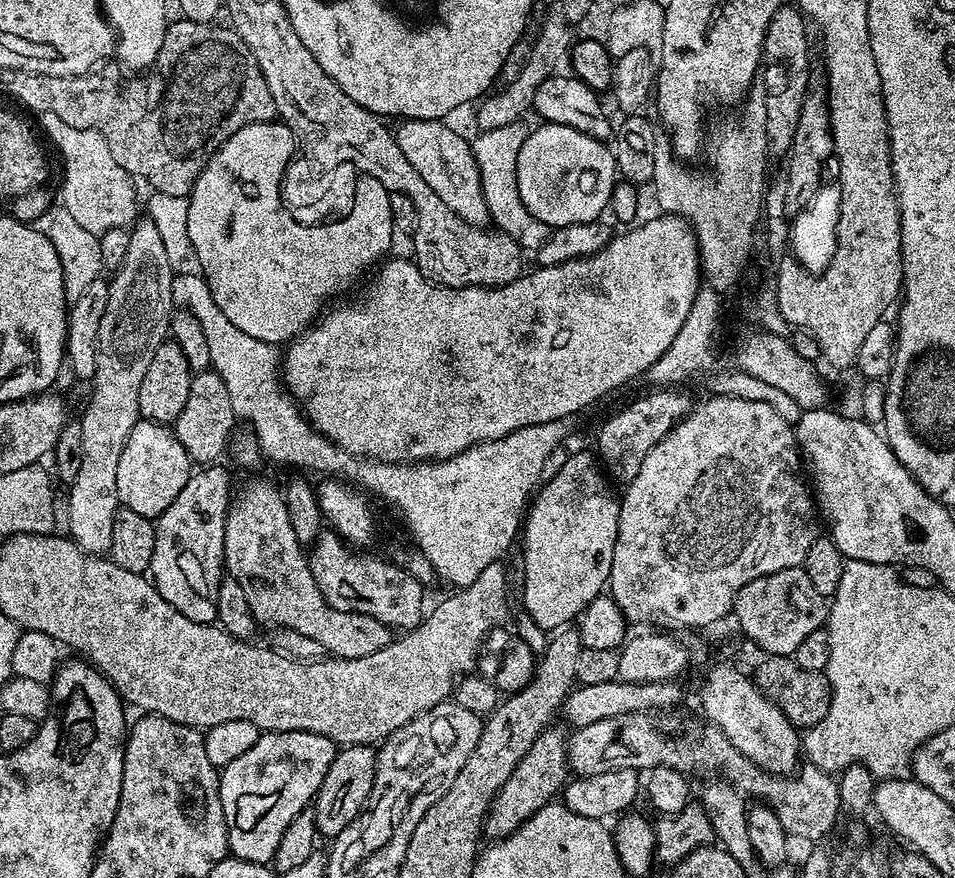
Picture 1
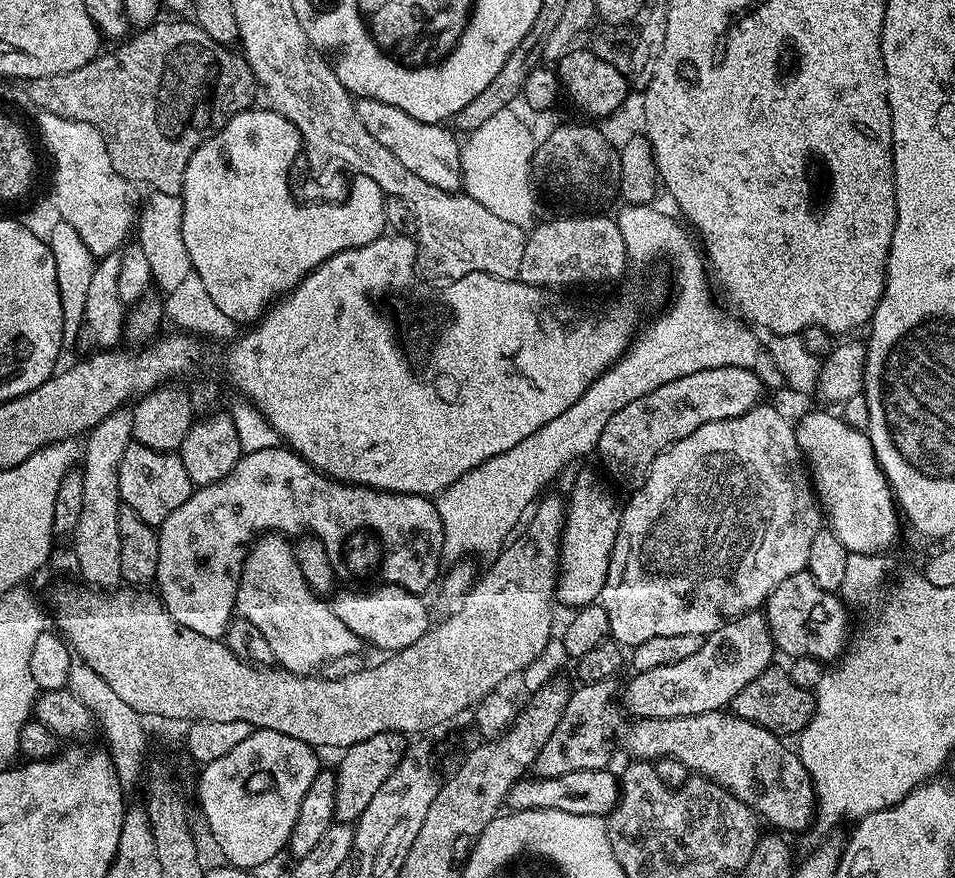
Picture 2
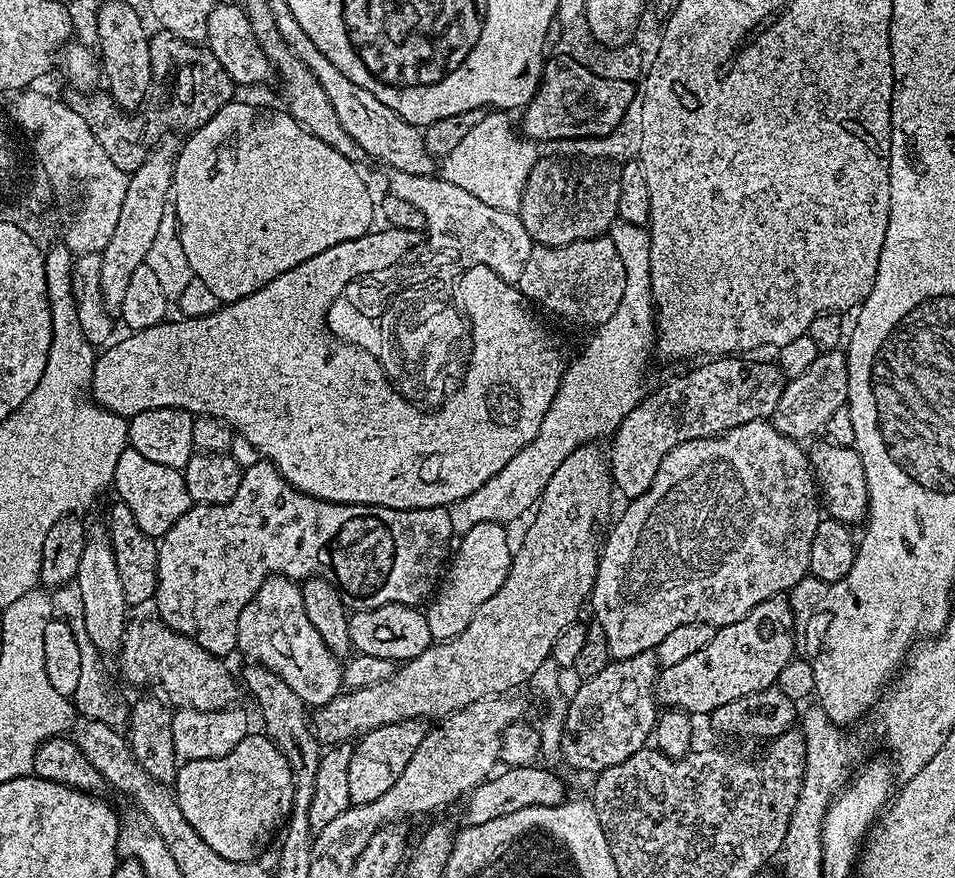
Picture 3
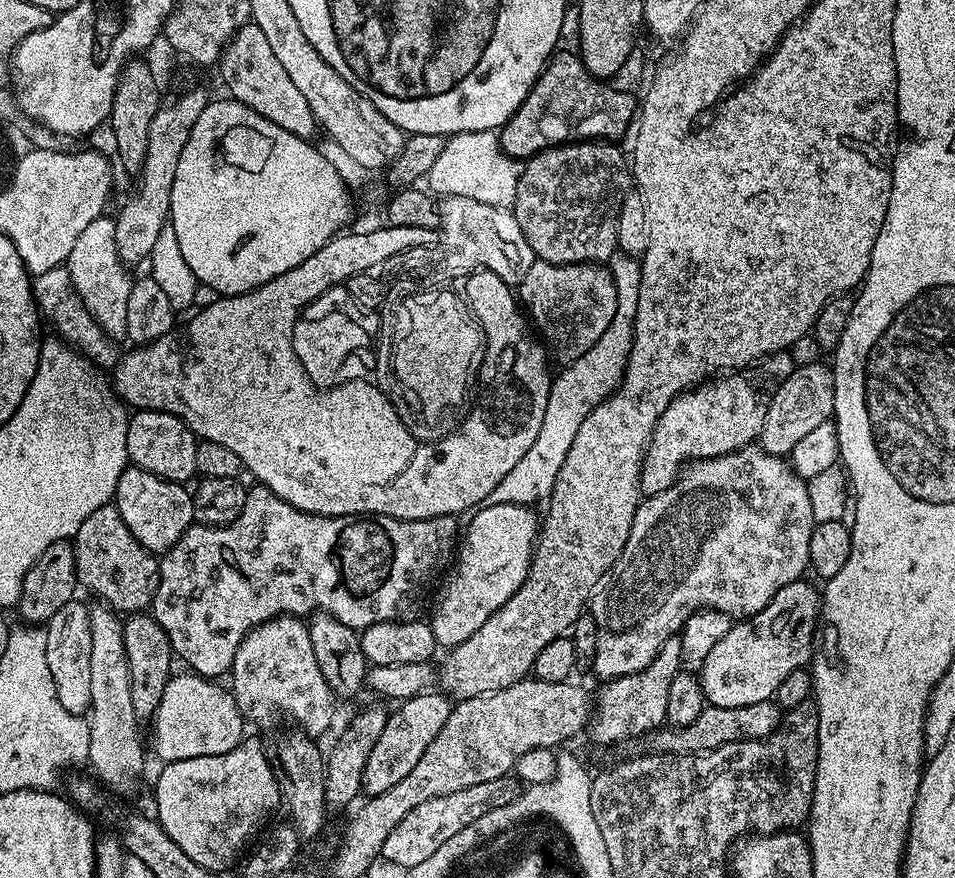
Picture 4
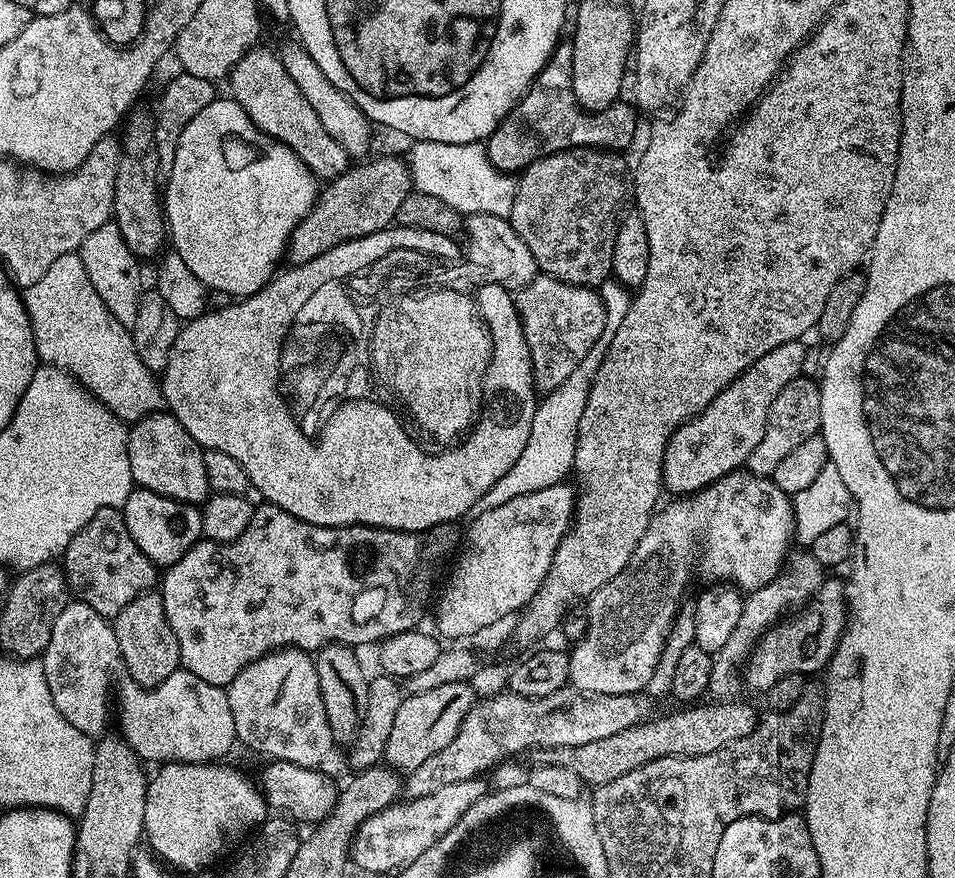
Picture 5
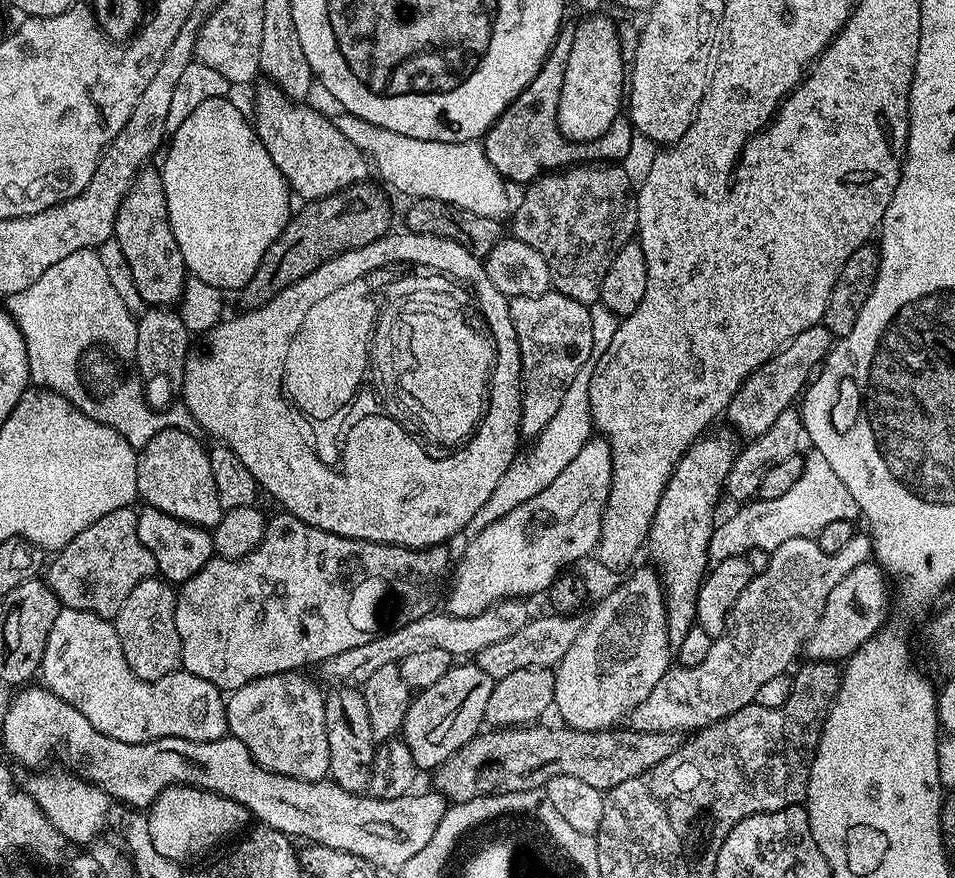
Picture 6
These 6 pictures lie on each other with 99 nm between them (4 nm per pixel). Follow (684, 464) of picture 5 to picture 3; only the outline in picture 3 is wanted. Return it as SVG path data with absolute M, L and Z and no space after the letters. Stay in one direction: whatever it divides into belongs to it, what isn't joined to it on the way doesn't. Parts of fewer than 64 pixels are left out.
M729 354L719 358L708 358L697 368L668 380L657 392L649 391L626 418L611 433L612 449L606 452L606 463L612 473L612 482L617 493L624 495L625 501L638 498L650 490L650 482L654 482L654 474L658 474L658 466L662 466L662 458L674 450L674 446L682 446L682 442L694 442L698 438L721 436L724 432L734 430L734 426L742 426L746 422L768 420L778 406L778 398L782 398L782 390L786 383L783 370L776 362L767 364L756 358L741 358Z

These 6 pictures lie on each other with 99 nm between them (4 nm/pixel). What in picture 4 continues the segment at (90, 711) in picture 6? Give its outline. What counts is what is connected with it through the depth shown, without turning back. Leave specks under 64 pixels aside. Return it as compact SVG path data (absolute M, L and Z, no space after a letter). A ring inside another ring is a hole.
M74 598L54 614L46 625L42 636L42 647L46 654L46 666L50 666L50 678L54 682L56 701L60 704L61 713L83 717L88 710L90 702L90 618L88 617L89 605L79 604L79 599ZM180 674L173 675L169 680L166 690L162 694L162 698L158 702L158 710L153 714L150 721L150 727L152 727L152 744L150 740L150 748L156 751L156 756L160 759L160 762L171 762L173 760L185 760L186 758L206 758L210 754L227 754L230 750L234 750L245 739L246 733L244 733L244 727L246 727L246 721L244 715L238 710L236 705L236 697L232 695L231 691L227 687L224 688L212 678L205 678L195 674L187 674L188 676L180 676Z

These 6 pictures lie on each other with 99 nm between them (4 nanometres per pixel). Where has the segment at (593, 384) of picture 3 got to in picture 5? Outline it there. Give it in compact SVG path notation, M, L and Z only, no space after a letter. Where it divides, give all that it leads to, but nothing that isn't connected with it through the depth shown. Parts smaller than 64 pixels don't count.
M615 278L607 279L598 288L604 309L606 310L606 327L604 332L590 346L590 354L578 362L578 370L558 386L558 390L547 393L537 403L534 414L534 426L530 426L530 438L526 438L526 450L518 457L518 462L490 486L490 490L475 506L477 513L494 510L494 506L502 506L502 502L510 502L510 498L518 498L522 494L534 494L534 490L546 490L546 486L565 483L573 471L574 450L578 438L578 422L582 418L582 410L586 410L586 398L590 398L590 386L602 366L602 358L618 330L622 326L622 318L626 318L626 310L630 303L629 289L619 284Z

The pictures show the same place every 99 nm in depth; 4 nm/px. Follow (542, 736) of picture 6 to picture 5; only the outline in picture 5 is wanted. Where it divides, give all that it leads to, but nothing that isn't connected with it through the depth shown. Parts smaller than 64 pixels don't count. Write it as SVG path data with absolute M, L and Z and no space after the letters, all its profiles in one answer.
M736 702L704 703L686 706L682 712L672 712L669 716L657 715L646 719L641 724L630 726L630 730L618 730L618 734L610 734L610 738L586 742L586 746L543 749L539 753L539 763L568 767L578 774L585 785L599 786L614 782L614 778L622 778L622 774L630 774L630 770L638 770L658 758L714 754L714 750L722 750L728 744L738 742L738 738L746 738L746 734L756 729L758 712L750 705L732 704Z

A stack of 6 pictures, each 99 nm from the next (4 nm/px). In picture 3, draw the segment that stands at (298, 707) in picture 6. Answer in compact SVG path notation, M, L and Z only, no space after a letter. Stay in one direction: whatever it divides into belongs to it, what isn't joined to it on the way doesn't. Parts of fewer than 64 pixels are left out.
M287 576L265 578L246 610L238 614L236 646L239 655L274 670L306 706L325 704L338 694L338 658L306 618L300 584Z

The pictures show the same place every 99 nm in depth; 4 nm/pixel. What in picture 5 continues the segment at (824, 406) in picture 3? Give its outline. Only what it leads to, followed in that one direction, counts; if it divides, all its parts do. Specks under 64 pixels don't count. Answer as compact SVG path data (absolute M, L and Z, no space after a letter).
M797 378L790 381L782 390L782 394L778 394L778 398L774 398L774 406L770 406L770 414L766 418L766 434L762 434L762 442L758 442L758 446L754 446L754 454L750 454L746 465L747 471L753 472L755 476L770 478L774 474L778 462L782 462L782 458L786 458L786 454L790 454L790 450L795 450L802 442L806 442L806 438L817 435L819 430L819 383L812 378Z

